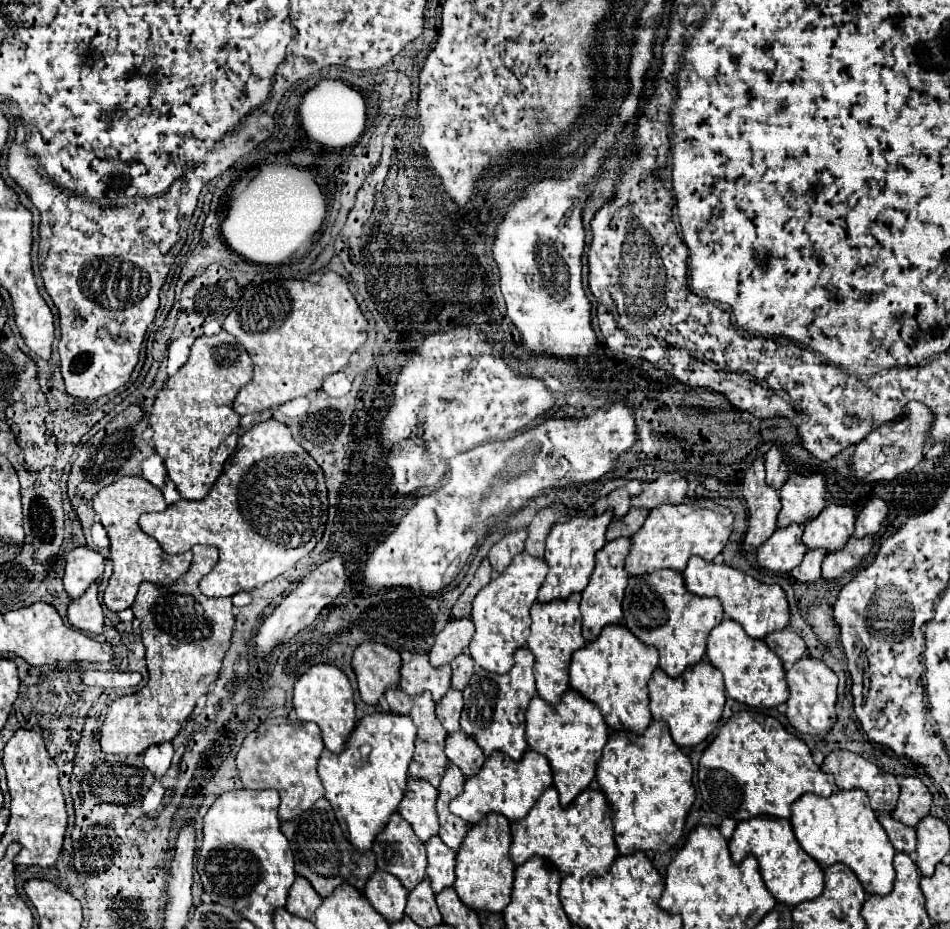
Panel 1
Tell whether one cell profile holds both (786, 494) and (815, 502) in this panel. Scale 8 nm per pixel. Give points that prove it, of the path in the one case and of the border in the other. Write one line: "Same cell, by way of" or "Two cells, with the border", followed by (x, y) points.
Same cell, by way of (808, 509)

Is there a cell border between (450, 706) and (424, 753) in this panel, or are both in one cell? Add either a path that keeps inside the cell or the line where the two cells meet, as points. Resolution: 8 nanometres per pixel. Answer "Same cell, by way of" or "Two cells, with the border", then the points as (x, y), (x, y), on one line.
Two cells, with the border (436, 704), (437, 717), (439, 718), (441, 725), (443, 725), (445, 731), (447, 731), (448, 734)

